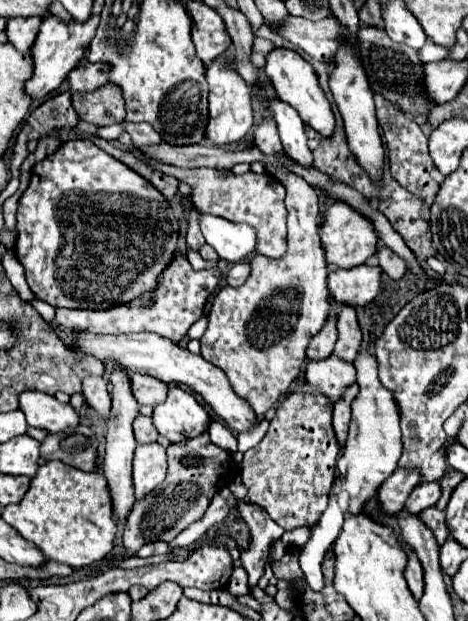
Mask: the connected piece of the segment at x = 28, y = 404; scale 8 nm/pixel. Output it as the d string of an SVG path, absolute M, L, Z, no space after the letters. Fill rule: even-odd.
M41 391L21 393L19 409L25 413L31 427L45 429L47 433L59 433L79 425L79 413L71 407L71 403L59 403L55 397Z

